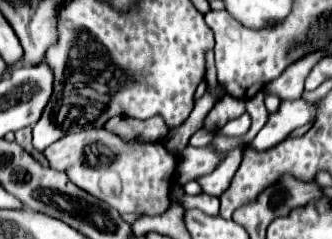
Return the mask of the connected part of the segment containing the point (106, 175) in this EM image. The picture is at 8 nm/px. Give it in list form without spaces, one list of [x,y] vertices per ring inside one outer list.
[[[89,128],[53,142],[43,150],[43,156],[55,170],[65,172],[71,182],[107,202],[119,214],[159,216],[169,208],[169,190],[179,158],[171,154],[163,142],[141,142],[139,138],[123,140],[111,130]]]

